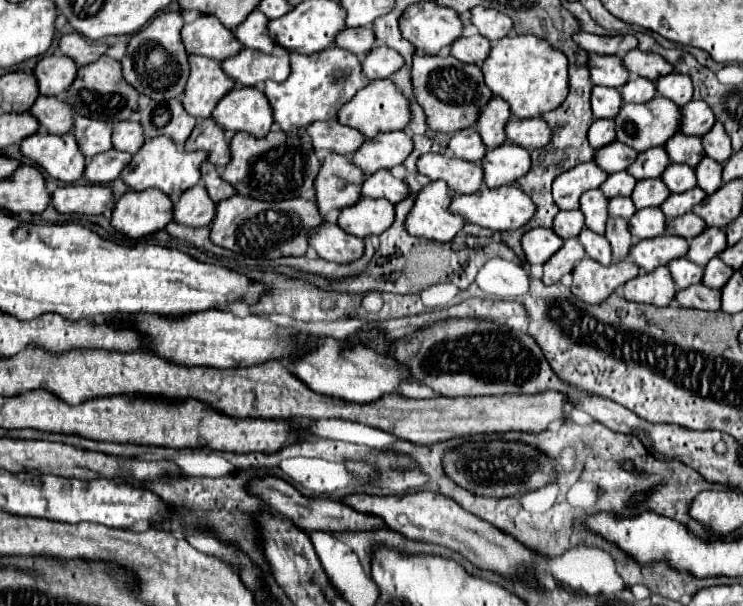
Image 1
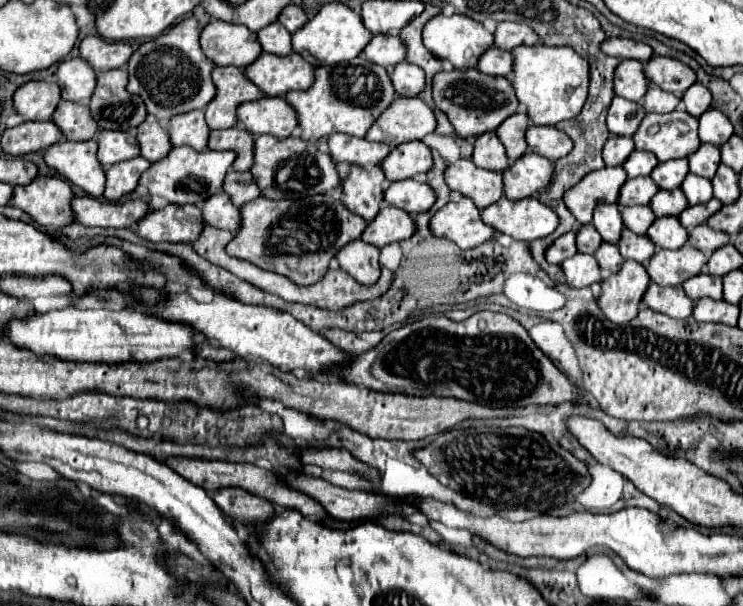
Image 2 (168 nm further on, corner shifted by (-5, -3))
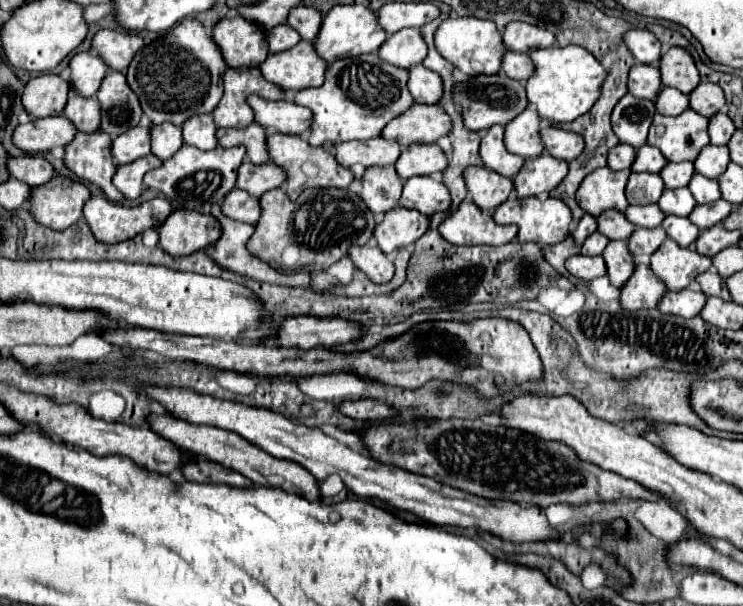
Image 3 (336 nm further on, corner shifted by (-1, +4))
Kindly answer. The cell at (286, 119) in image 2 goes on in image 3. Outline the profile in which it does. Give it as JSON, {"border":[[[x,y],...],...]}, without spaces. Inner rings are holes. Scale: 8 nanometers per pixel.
{"border":[[[252,95],[248,97],[248,105],[254,111],[254,121],[260,123],[266,131],[300,135],[310,127],[312,121],[312,111],[286,99],[266,101],[262,97]]]}

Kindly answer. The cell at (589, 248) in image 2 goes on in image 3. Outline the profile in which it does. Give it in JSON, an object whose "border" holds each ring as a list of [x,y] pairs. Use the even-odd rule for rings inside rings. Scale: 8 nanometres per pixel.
{"border":[[[596,231],[596,233],[586,237],[586,241],[582,243],[580,253],[582,255],[600,255],[604,251],[604,245],[608,245],[608,239]]]}

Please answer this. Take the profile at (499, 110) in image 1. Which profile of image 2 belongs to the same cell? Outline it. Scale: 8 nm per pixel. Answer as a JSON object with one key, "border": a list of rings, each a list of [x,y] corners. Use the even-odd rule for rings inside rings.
{"border":[[[520,110],[516,114],[512,114],[508,120],[504,120],[500,124],[500,128],[496,130],[500,142],[506,146],[506,152],[508,152],[508,158],[510,162],[516,162],[526,150],[528,150],[528,144],[526,144],[526,130],[530,126],[530,120],[528,116]]]}

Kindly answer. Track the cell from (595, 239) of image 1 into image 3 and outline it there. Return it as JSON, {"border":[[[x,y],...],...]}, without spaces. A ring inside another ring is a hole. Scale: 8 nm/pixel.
{"border":[[[610,241],[602,253],[612,285],[622,287],[634,271],[634,259],[628,253],[626,241]]]}

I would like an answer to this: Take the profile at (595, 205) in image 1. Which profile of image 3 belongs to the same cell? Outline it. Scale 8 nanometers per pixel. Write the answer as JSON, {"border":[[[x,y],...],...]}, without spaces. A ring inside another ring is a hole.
{"border":[[[606,209],[598,217],[598,233],[608,239],[628,239],[634,231],[634,225],[616,209]]]}

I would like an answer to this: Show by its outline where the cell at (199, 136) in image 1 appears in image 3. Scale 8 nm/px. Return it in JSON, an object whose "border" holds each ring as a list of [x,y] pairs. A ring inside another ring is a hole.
{"border":[[[258,123],[248,125],[244,129],[218,129],[216,139],[222,147],[234,147],[234,145],[244,145],[246,147],[246,157],[248,161],[260,165],[268,161],[268,151],[266,151],[266,129],[260,127]]]}

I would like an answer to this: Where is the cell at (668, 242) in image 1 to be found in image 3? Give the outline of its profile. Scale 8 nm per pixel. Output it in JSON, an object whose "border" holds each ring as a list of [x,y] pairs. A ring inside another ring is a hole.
{"border":[[[670,237],[660,245],[660,249],[650,257],[650,269],[664,281],[664,285],[670,291],[680,291],[690,285],[690,281],[698,275],[708,271],[712,261],[700,253],[696,253],[692,247],[684,249],[676,245]]]}

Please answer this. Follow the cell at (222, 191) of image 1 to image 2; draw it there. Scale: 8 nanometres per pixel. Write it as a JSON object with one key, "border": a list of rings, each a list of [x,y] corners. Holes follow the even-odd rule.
{"border":[[[236,170],[228,172],[224,180],[224,192],[228,192],[232,196],[232,202],[240,208],[250,200],[256,200],[262,196],[252,172],[236,172]]]}

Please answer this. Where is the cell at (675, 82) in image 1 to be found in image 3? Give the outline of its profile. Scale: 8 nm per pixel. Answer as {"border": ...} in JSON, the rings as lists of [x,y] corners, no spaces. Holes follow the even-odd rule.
{"border":[[[700,83],[688,97],[690,97],[690,107],[704,117],[712,117],[726,103],[722,89],[714,83]]]}

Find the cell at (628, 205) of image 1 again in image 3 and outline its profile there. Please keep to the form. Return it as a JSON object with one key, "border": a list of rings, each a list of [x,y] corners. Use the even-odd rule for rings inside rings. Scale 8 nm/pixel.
{"border":[[[630,205],[626,211],[624,211],[626,219],[632,221],[632,225],[636,227],[658,227],[664,219],[664,213],[660,211],[658,205],[644,205],[644,207],[634,207]]]}

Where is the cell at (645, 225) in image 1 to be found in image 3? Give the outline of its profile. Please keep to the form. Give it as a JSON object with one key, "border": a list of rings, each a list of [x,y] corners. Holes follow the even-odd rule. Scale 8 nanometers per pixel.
{"border":[[[672,215],[664,217],[662,229],[682,247],[690,247],[700,233],[700,229],[696,229],[696,225],[688,221],[688,217],[672,217]]]}

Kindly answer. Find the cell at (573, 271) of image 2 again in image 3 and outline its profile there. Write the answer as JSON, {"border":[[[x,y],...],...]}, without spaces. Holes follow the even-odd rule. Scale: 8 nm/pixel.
{"border":[[[572,255],[566,261],[566,269],[570,275],[578,279],[596,279],[606,273],[602,257],[584,257],[584,255]]]}

